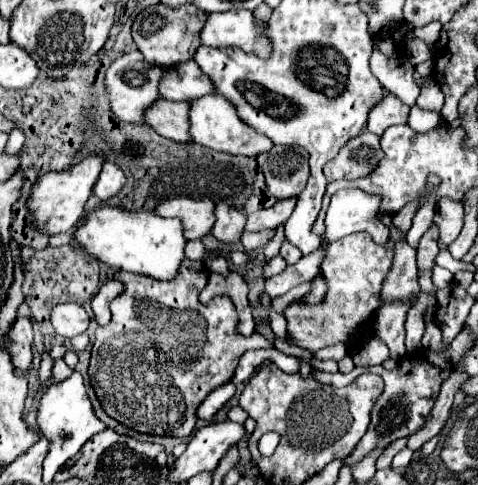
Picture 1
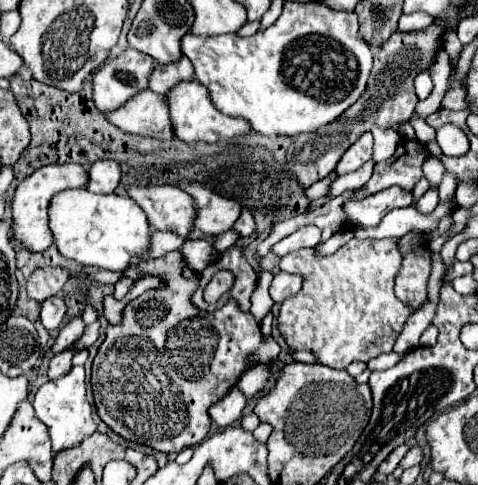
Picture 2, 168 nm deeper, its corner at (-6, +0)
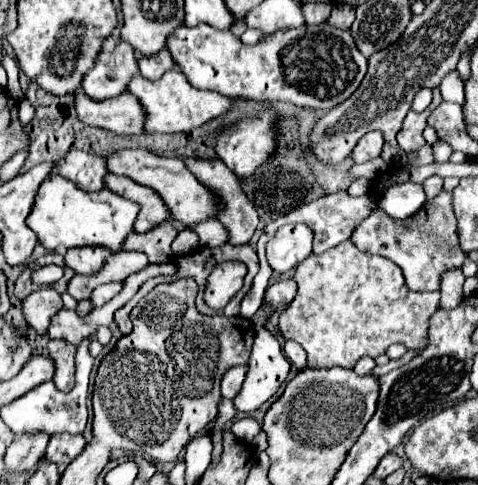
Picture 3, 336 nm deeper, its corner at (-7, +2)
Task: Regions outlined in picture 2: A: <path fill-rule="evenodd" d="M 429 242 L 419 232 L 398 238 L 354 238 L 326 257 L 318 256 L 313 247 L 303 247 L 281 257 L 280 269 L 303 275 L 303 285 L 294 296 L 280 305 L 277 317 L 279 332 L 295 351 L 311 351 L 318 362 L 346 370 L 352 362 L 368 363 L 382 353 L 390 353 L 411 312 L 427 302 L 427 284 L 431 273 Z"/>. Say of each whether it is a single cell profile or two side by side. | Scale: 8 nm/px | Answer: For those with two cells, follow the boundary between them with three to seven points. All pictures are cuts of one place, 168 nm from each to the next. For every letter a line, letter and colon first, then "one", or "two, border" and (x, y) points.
A: two, border (399, 239), (398, 246), (402, 258), (394, 280), (394, 293), (411, 311)

